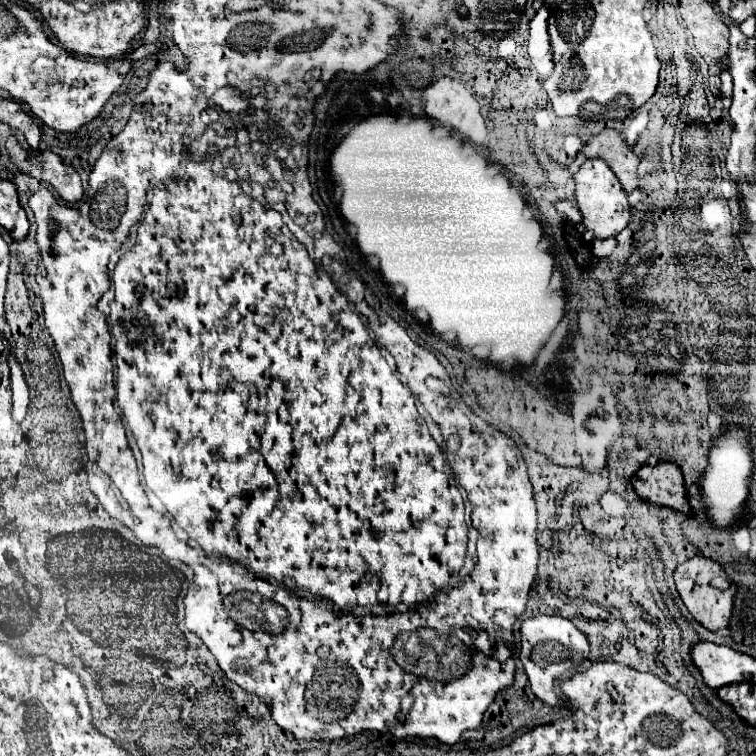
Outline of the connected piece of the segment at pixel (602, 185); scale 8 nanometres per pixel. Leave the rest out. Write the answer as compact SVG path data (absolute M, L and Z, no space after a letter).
M598 158L586 160L580 166L580 170L574 174L574 182L576 182L578 208L584 216L584 226L592 230L596 238L612 238L628 226L632 206L628 202L628 194L622 192L618 178L614 176L614 172L610 172L606 160L598 160Z

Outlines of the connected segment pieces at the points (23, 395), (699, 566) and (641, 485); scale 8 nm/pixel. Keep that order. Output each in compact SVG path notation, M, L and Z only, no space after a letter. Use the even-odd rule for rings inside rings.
M8 358L8 364L10 364L10 380L12 380L12 402L14 402L14 410L12 410L12 418L16 422L22 422L24 416L26 416L26 410L28 410L28 398L30 398L30 392L28 392L28 384L24 380L24 372L22 372L22 366L16 358Z
M694 556L688 562L680 564L674 572L676 588L682 596L682 602L686 604L686 608L690 610L694 620L704 624L712 632L724 630L730 626L730 618L732 618L732 610L734 610L734 596L738 590L738 586L734 582L730 582L730 588L714 586L714 580L720 580L720 578L722 578L722 582L728 580L724 566L712 558L706 558L706 556Z
M658 462L656 466L650 466L650 464L644 464L632 478L632 484L634 484L634 490L638 492L638 496L650 504L658 504L658 506L668 506L668 508L674 508L682 514L692 514L692 508L690 508L690 500L688 500L688 490L686 490L686 484L684 484L684 476L682 476L682 470L672 464L672 462Z

